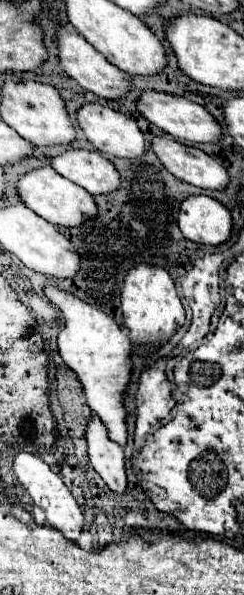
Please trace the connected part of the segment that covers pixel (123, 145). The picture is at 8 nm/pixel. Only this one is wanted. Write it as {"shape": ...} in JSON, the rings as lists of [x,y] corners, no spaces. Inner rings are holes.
{"shape":[[[99,103],[83,105],[77,113],[77,123],[83,129],[83,133],[87,135],[87,139],[95,145],[95,149],[99,149],[105,155],[123,157],[123,159],[137,159],[137,157],[143,157],[145,151],[147,151],[145,135],[137,127],[137,121],[123,115],[123,113],[113,111],[111,107],[105,107],[105,105],[99,105]]]}

